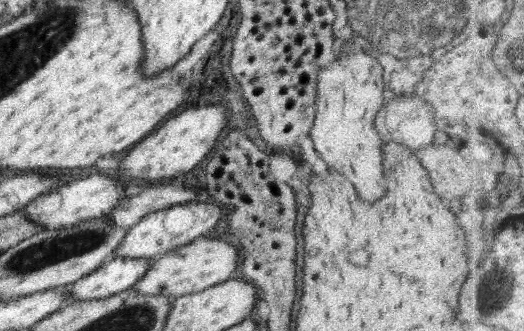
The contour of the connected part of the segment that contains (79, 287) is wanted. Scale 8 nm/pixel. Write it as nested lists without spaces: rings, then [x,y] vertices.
[[[113,258],[103,264],[96,272],[84,276],[72,285],[66,285],[70,302],[84,302],[108,298],[117,292],[122,292],[148,272],[152,260],[136,258]]]

